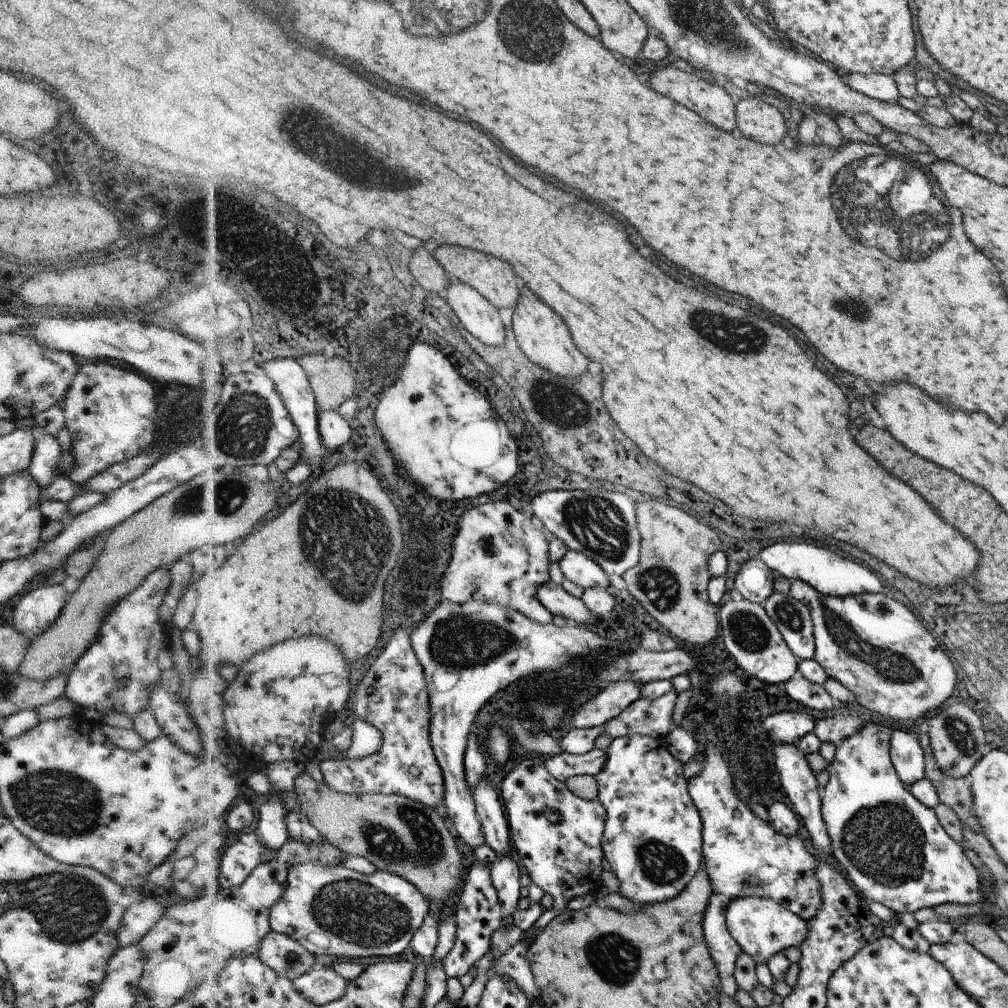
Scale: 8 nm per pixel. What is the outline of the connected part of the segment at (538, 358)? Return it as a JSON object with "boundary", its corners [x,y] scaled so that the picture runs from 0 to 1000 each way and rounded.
{"boundary":[[[524,286],[518,288],[508,313],[509,330],[518,349],[539,366],[548,368],[551,373],[572,374],[581,369],[583,355],[569,343],[563,323],[560,317],[538,298],[534,298]]]}

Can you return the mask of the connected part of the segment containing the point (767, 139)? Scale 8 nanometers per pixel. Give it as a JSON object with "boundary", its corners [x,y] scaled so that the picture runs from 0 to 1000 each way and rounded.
{"boundary":[[[752,95],[736,97],[730,105],[730,124],[740,137],[756,143],[772,143],[782,132],[776,113]]]}

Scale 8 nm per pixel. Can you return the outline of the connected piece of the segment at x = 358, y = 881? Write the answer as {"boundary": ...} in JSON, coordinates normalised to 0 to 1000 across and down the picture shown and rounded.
{"boundary":[[[292,857],[287,868],[284,888],[268,905],[271,924],[290,929],[299,934],[312,947],[327,946],[335,950],[367,950],[368,948],[401,948],[409,939],[413,925],[426,912],[429,895],[413,877],[386,864],[373,865],[369,869],[358,867],[341,859],[325,857]]]}

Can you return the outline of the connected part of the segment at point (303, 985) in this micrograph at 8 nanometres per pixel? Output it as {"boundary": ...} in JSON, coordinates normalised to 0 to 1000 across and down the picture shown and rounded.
{"boundary":[[[313,959],[303,968],[293,973],[296,982],[302,984],[315,998],[322,998],[333,992],[339,992],[345,984],[345,973],[339,966],[328,960]]]}

